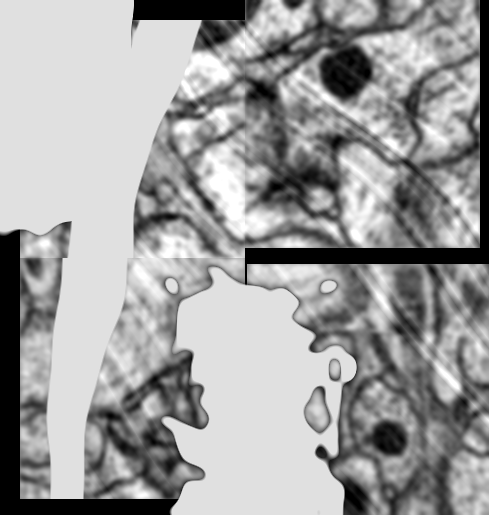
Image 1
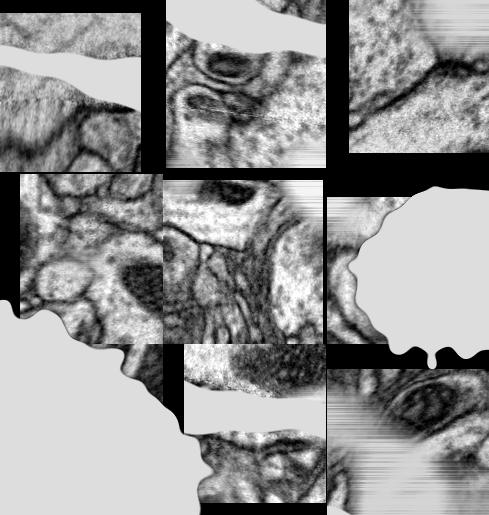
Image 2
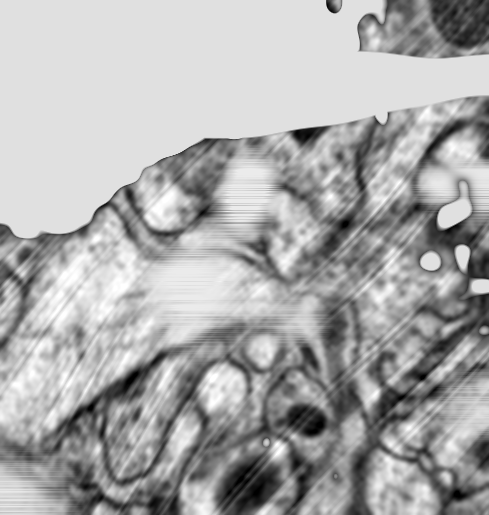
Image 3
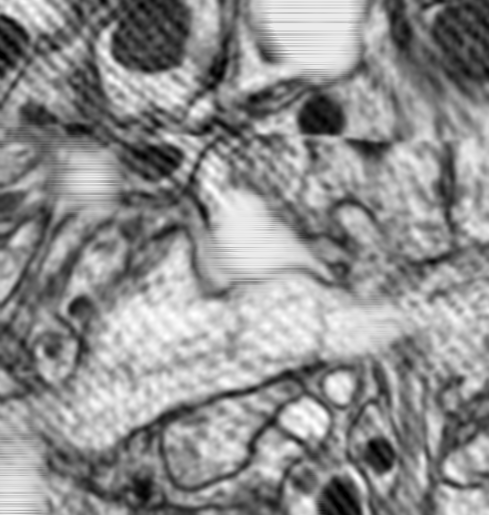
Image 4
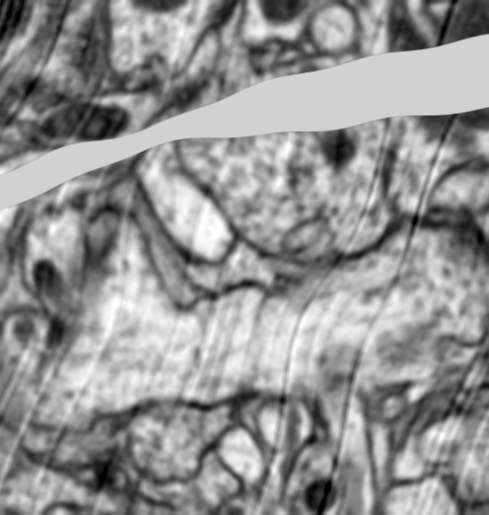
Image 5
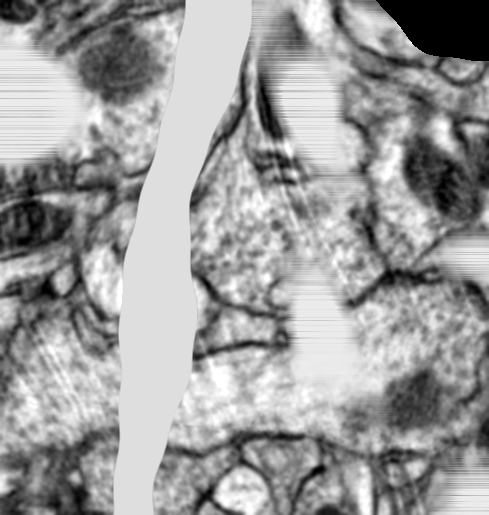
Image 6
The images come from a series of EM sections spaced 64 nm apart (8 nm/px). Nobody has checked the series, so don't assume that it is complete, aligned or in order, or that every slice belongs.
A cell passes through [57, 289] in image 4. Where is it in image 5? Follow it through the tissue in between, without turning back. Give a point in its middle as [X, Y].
[15, 295]

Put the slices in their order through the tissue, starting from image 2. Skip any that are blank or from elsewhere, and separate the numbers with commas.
2, 6, 5, 4, 3, 1

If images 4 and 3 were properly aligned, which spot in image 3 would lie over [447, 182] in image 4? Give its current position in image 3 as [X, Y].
[364, 138]

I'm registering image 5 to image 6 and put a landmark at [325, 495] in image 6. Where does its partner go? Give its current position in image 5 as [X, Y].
[317, 466]

